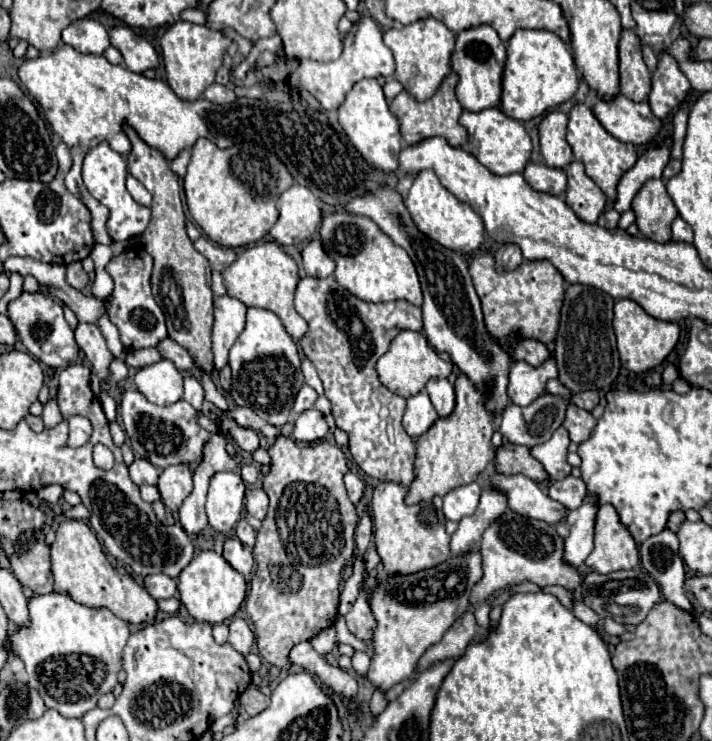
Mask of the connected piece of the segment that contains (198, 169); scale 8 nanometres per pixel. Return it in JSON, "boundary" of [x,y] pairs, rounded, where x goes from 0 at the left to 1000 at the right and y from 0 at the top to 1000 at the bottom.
{"boundary":[[[281,186],[270,200],[270,216],[258,238],[258,262],[267,291],[284,313],[309,332],[331,335],[362,327],[376,316],[390,291],[388,270],[410,246],[404,227],[371,197],[343,192],[306,200],[301,192]]]}

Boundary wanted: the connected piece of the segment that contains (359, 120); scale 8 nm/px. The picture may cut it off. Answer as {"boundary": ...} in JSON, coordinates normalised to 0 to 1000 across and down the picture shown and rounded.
{"boundary":[[[525,105],[506,108],[492,127],[486,130],[483,140],[475,148],[475,162],[480,175],[486,178],[489,189],[497,194],[497,200],[506,205],[506,211],[534,232],[556,232],[559,229],[559,208],[565,202],[565,184],[562,184],[562,167],[559,159],[545,148],[537,116]]]}

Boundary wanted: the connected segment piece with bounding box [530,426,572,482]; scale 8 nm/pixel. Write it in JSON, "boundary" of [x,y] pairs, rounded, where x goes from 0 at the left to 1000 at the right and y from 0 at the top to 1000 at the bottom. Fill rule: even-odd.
{"boundary":[[[784,578],[775,591],[767,599],[758,599],[753,605],[744,605],[747,615],[753,621],[758,621],[767,632],[767,637],[772,640],[772,650],[775,648],[789,648],[792,642],[801,640],[803,629],[795,623],[795,613],[798,613],[798,580],[795,578]]]}

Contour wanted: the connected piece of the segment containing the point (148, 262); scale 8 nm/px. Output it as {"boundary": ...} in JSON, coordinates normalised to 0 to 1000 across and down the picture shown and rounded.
{"boundary":[[[183,335],[166,345],[160,345],[152,359],[152,370],[160,378],[157,394],[157,413],[154,413],[154,432],[169,448],[169,462],[177,472],[197,472],[208,467],[219,467],[228,462],[233,451],[230,421],[219,410],[213,391],[211,391],[211,370],[213,370],[213,345],[202,335]]]}

